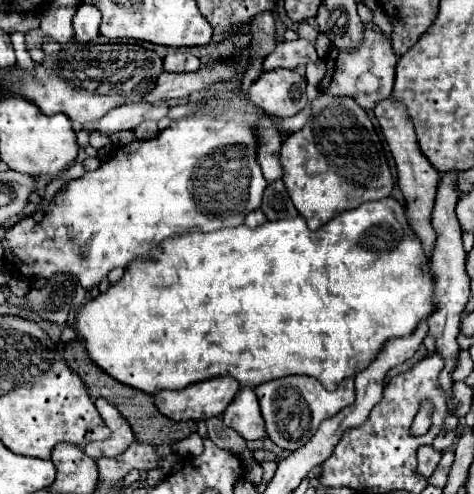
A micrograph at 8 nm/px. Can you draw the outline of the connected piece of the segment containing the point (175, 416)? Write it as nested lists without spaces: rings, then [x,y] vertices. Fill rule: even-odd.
[[[215,377],[211,381],[193,383],[181,391],[155,393],[155,407],[173,421],[199,421],[219,417],[239,391],[239,383],[231,377]]]

